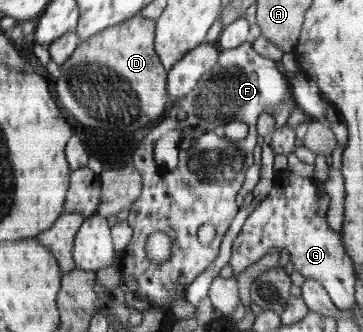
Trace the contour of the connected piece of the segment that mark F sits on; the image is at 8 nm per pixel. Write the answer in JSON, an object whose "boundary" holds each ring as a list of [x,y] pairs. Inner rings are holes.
{"boundary":[[[245,41],[238,47],[221,50],[217,64],[210,71],[203,73],[195,88],[174,103],[171,116],[167,116],[161,124],[155,126],[139,144],[133,156],[133,166],[135,171],[141,174],[142,192],[133,204],[130,204],[127,222],[133,230],[133,237],[123,252],[124,264],[121,265],[123,268],[120,268],[120,272],[136,278],[139,289],[135,293],[151,306],[163,306],[169,299],[177,300],[179,289],[186,291],[187,286],[217,259],[223,234],[229,230],[229,225],[239,210],[236,195],[244,184],[245,172],[254,164],[253,150],[260,144],[256,122],[267,108],[283,102],[287,92],[290,92],[289,81],[287,76],[277,69],[277,62],[255,52],[251,42]],[[171,130],[182,130],[182,140],[179,144],[178,166],[167,172],[156,166],[153,150],[159,138]],[[205,224],[215,226],[215,237],[209,245],[199,243],[196,233]],[[153,232],[164,232],[171,240],[170,256],[162,264],[150,262],[145,248],[147,238]]]}

